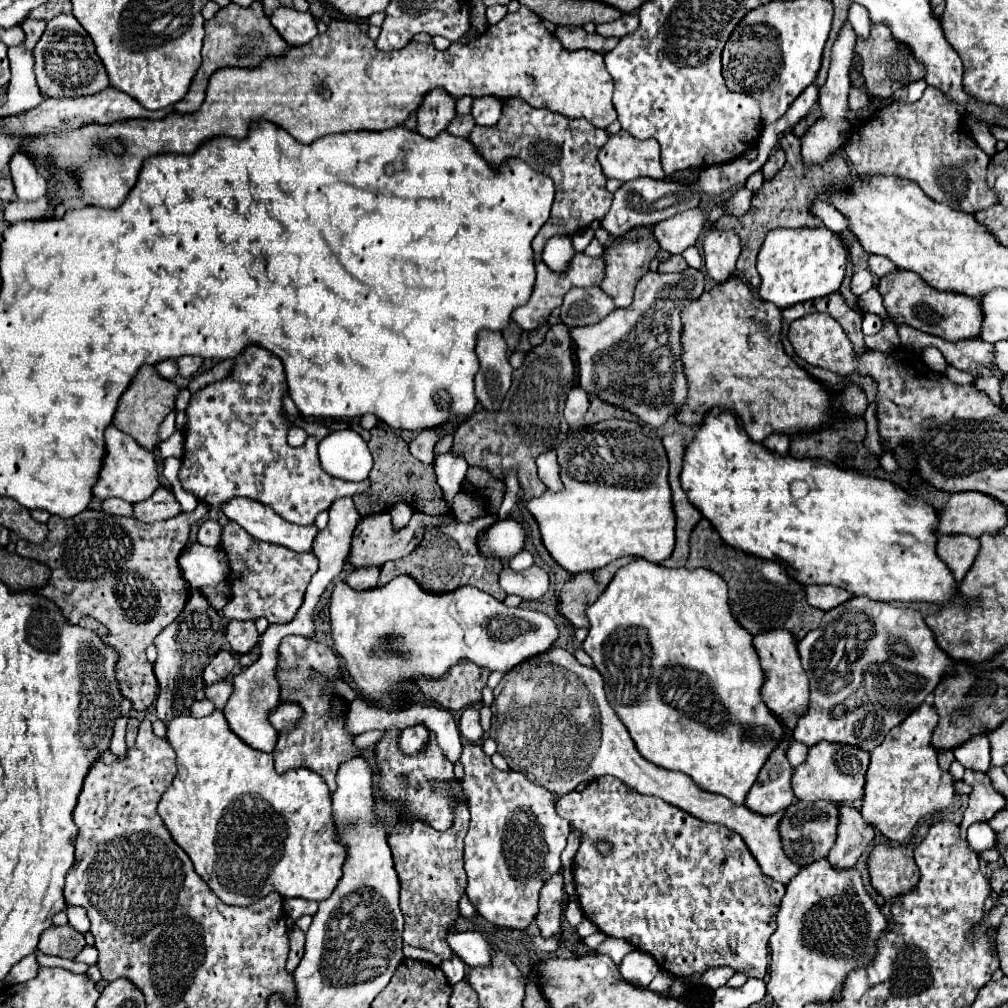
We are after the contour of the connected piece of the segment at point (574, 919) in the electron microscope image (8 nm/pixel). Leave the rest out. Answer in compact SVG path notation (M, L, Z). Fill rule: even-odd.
M569 902L567 910L565 910L565 918L569 920L571 926L577 926L585 916L583 916L583 912L581 912L581 908L579 908L577 902Z

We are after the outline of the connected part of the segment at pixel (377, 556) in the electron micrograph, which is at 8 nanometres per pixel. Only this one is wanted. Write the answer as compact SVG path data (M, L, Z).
M385 512L373 514L373 516L365 516L365 518L361 518L361 522L355 528L349 562L355 568L363 568L363 566L383 566L389 560L403 558L403 556L407 556L409 552L413 552L421 544L427 526L441 526L441 524L451 522L451 520L455 520L455 514L453 512L449 512L445 516L429 516L425 512L415 512L405 528L395 530L393 528L393 522L391 522L391 516L385 514Z

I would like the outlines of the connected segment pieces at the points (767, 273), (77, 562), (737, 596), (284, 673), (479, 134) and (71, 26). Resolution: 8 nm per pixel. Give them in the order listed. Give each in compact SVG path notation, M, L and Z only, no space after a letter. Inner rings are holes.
M777 228L767 234L757 256L757 272L761 276L759 298L785 310L797 302L837 292L845 276L845 262L847 250L829 228Z
M199 502L197 508L191 514L179 514L175 518L163 520L163 522L153 522L145 524L135 518L121 518L121 516L111 516L99 510L83 510L73 518L61 518L61 516L51 516L47 526L49 526L49 536L43 544L29 544L25 540L17 542L17 554L29 556L37 562L45 562L53 576L47 586L41 588L43 596L49 596L59 604L63 614L77 624L81 616L91 614L97 618L101 624L109 628L109 634L103 636L103 642L117 648L119 652L119 664L117 664L117 680L121 684L121 692L125 698L133 702L135 710L147 710L155 702L157 694L157 678L153 672L153 664L147 660L145 650L147 646L169 626L185 608L189 600L189 584L185 584L177 558L181 550L187 546L189 540L189 530L191 526L201 520L209 512L209 506L205 502Z
M701 518L699 524L693 528L689 548L691 552L685 566L713 570L727 582L731 612L737 618L737 622L743 628L747 628L751 634L759 634L761 630L783 628L783 630L791 630L797 636L797 640L801 640L809 630L821 624L821 616L825 612L807 604L801 586L793 578L787 576L783 566L745 554L725 544L719 538L719 532L709 524L709 520Z
M287 636L281 642L279 650L281 650L281 668L279 668L277 676L281 680L281 698L283 698L283 702L299 702L305 710L305 716L295 730L279 732L279 742L273 750L275 768L277 768L277 772L285 772L285 770L299 768L299 766L315 770L317 774L321 774L325 778L329 790L333 792L335 790L335 772L337 772L339 764L351 760L359 752L353 746L353 736L343 726L345 716L331 712L333 692L329 692L321 684L307 682L307 674L313 668L325 676L339 676L341 674L339 660L329 646L325 646L317 640L305 640L301 636Z
M521 98L505 100L503 114L493 128L475 126L469 140L479 148L485 160L497 168L503 160L515 156L527 162L533 170L543 172L555 182L555 202L547 224L539 230L533 240L533 250L541 254L547 240L557 234L573 234L579 228L587 228L593 220L603 220L611 208L613 194L605 188L605 174L597 162L599 150L609 140L605 130L595 128L587 120L567 118L559 112L539 110Z
M59 14L47 22L47 28L37 42L35 50L35 74L41 94L45 98L61 98L61 96L89 96L105 90L109 86L107 72L95 52L93 40L83 30L73 14Z

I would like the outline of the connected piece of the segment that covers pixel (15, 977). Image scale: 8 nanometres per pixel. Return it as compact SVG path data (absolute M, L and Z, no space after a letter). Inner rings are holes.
M31 954L31 956L27 956L25 960L21 960L19 964L15 964L15 966L11 968L11 972L9 972L7 978L5 978L5 984L27 982L27 980L31 980L31 978L37 976L37 968L39 968L39 964L37 964L37 960L35 960L35 954Z

